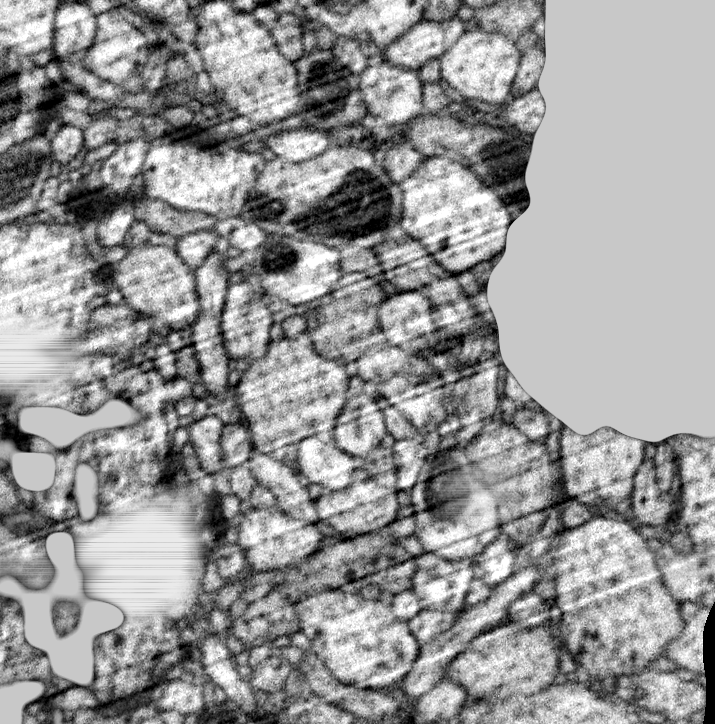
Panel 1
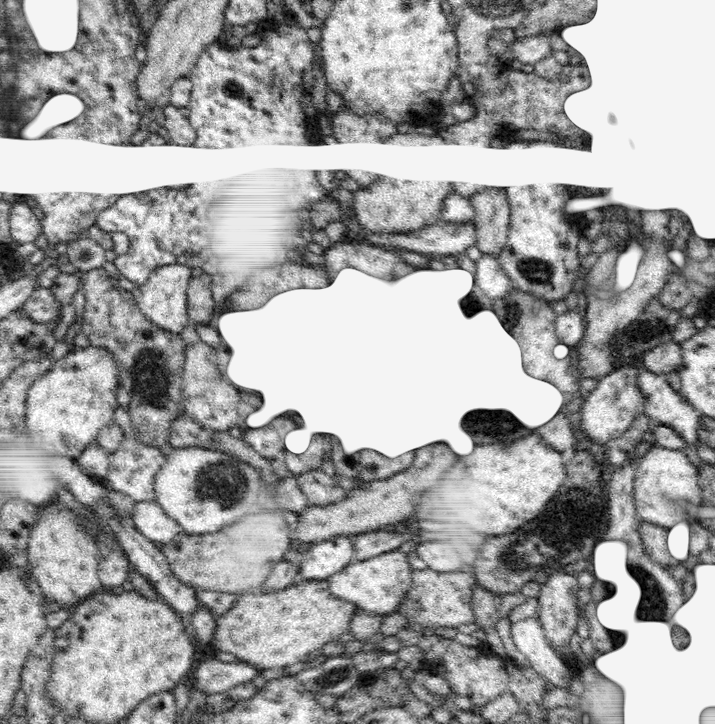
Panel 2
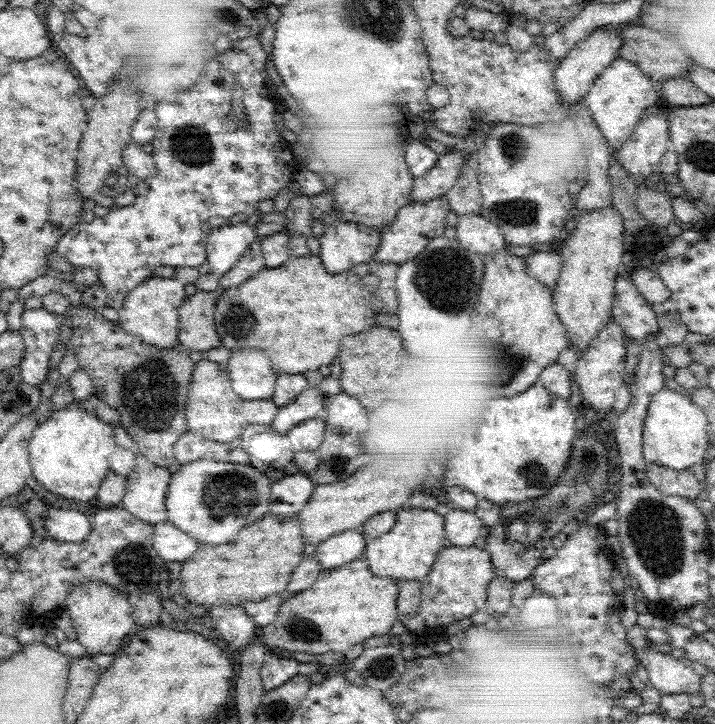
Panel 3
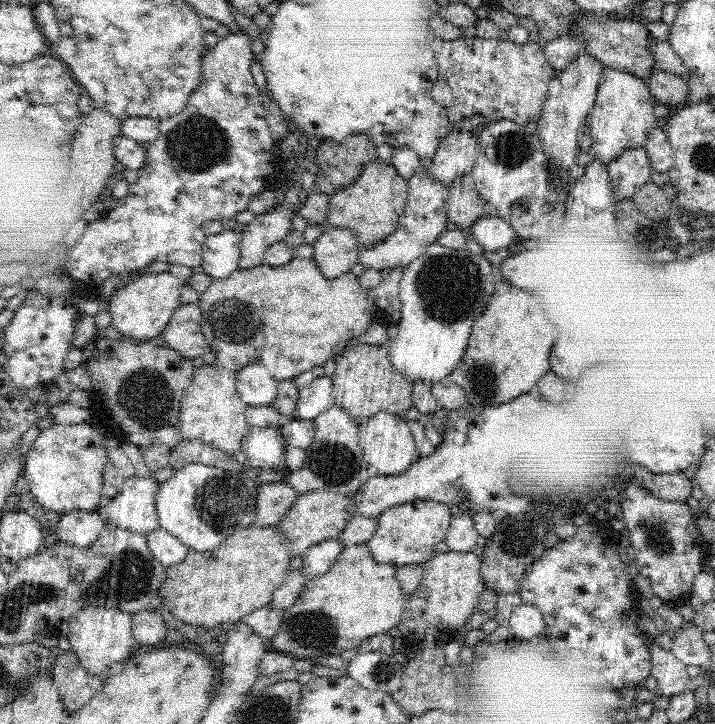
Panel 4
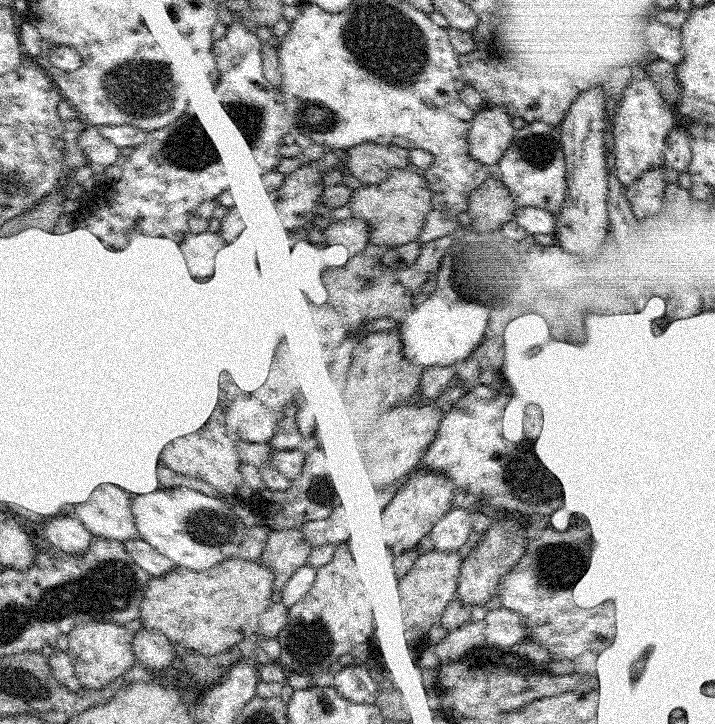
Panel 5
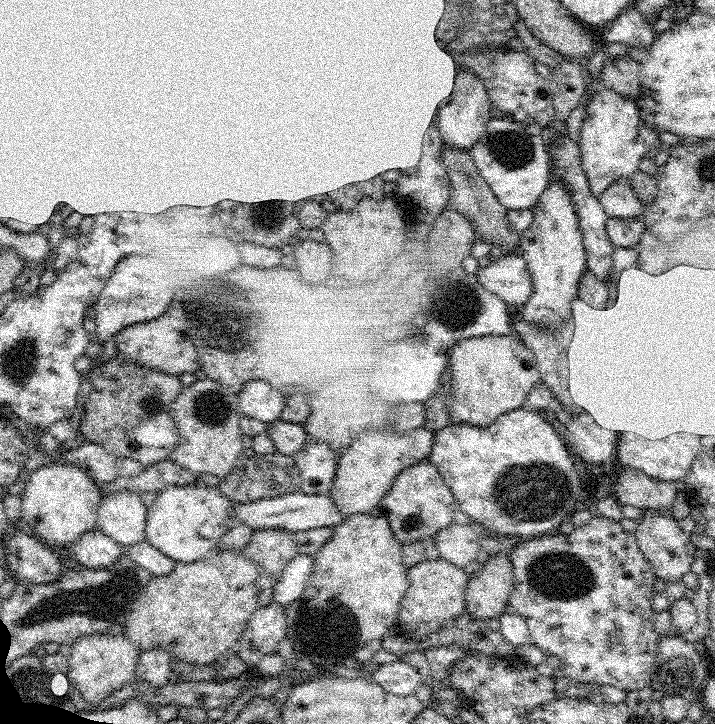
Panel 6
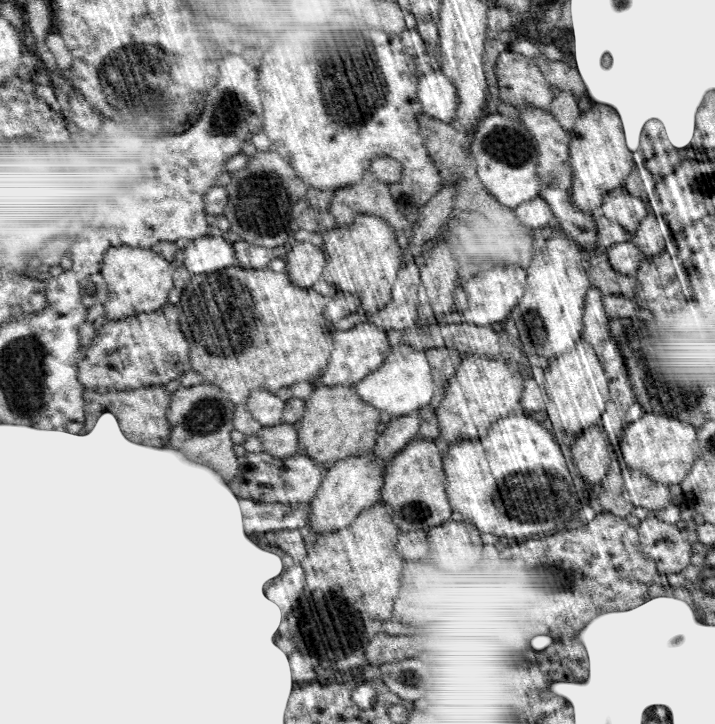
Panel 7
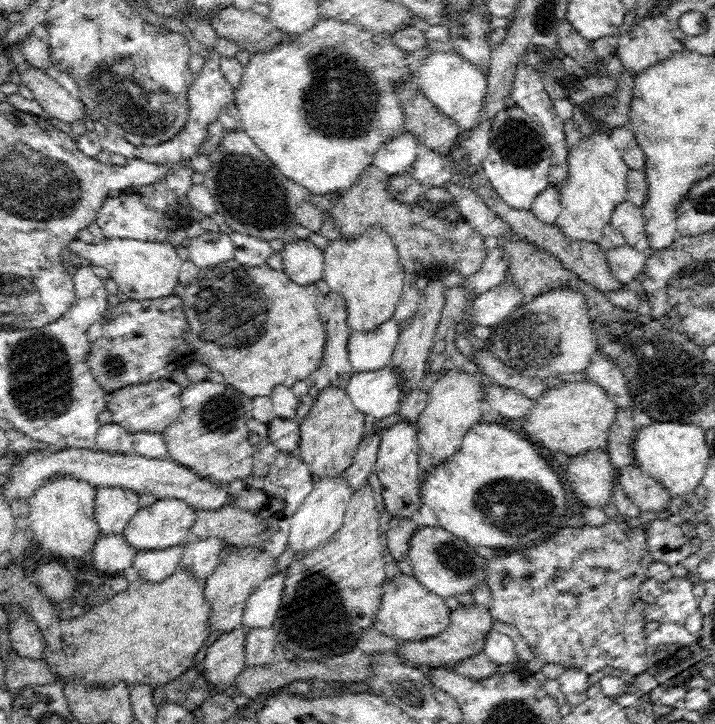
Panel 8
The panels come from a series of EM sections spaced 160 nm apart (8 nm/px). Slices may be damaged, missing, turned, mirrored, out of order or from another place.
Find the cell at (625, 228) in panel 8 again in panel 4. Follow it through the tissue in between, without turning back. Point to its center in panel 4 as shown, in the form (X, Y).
(631, 169)

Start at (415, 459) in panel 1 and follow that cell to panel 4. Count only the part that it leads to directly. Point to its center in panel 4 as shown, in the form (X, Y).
(315, 400)

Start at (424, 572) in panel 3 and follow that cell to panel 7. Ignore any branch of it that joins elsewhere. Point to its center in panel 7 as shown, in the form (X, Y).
(414, 489)

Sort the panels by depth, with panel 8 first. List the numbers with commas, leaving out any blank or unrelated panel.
8, 7, 6, 5, 4, 3, 2, 1

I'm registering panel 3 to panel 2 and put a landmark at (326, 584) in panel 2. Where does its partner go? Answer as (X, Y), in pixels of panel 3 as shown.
(361, 569)

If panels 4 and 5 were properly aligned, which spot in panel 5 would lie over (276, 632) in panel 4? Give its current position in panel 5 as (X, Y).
(273, 642)

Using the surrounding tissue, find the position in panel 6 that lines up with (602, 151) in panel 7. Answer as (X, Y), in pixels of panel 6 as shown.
(602, 151)

